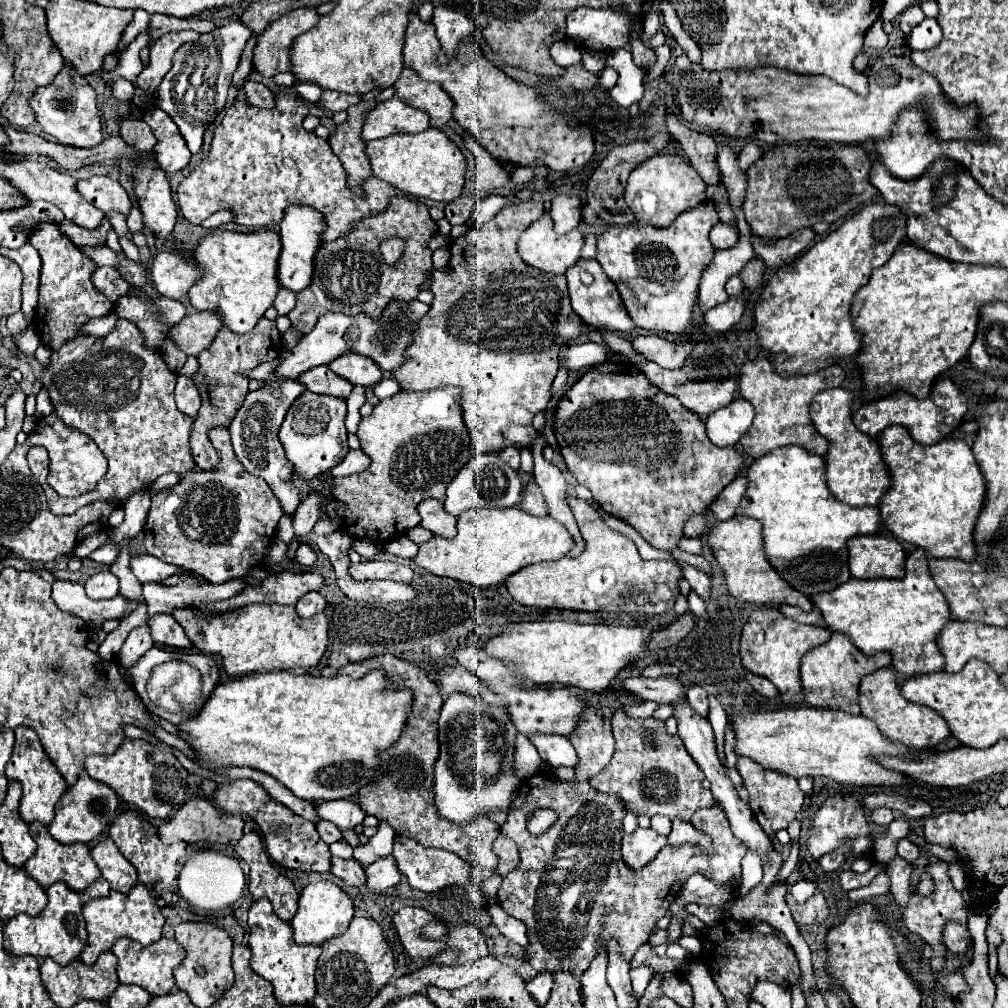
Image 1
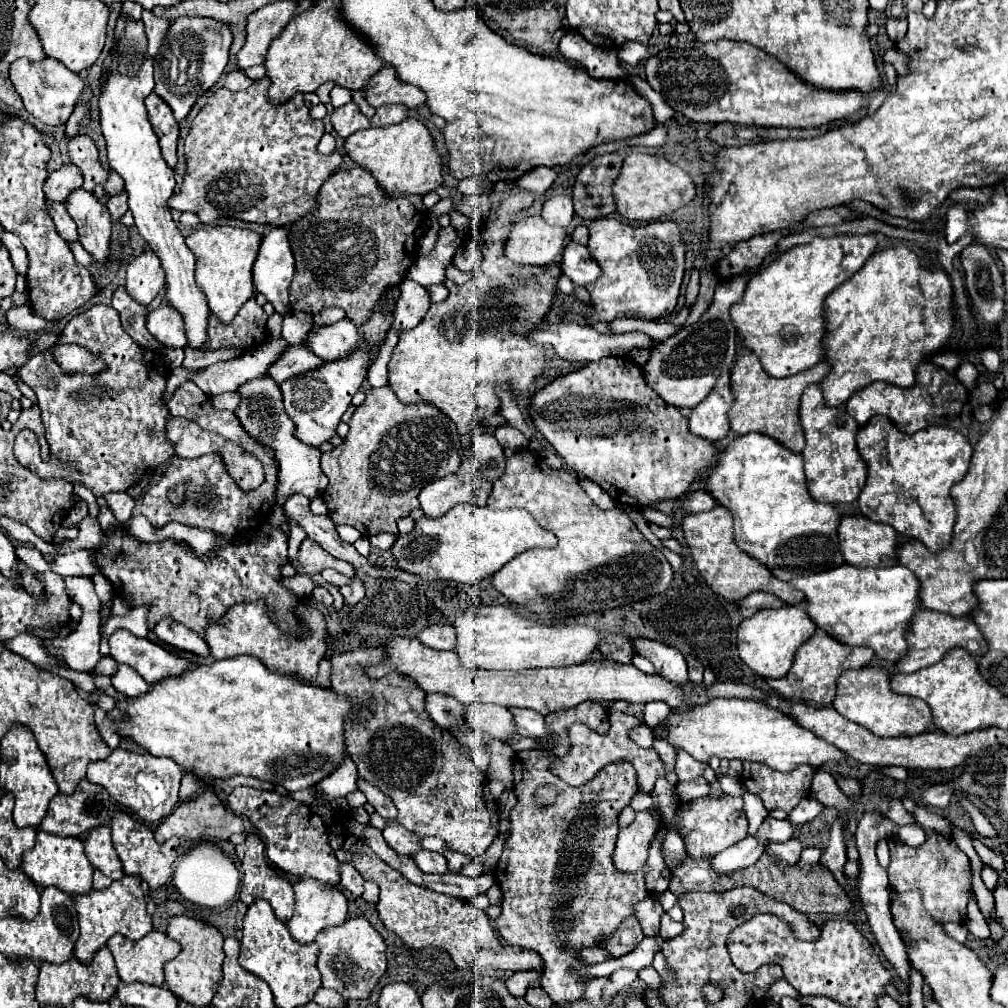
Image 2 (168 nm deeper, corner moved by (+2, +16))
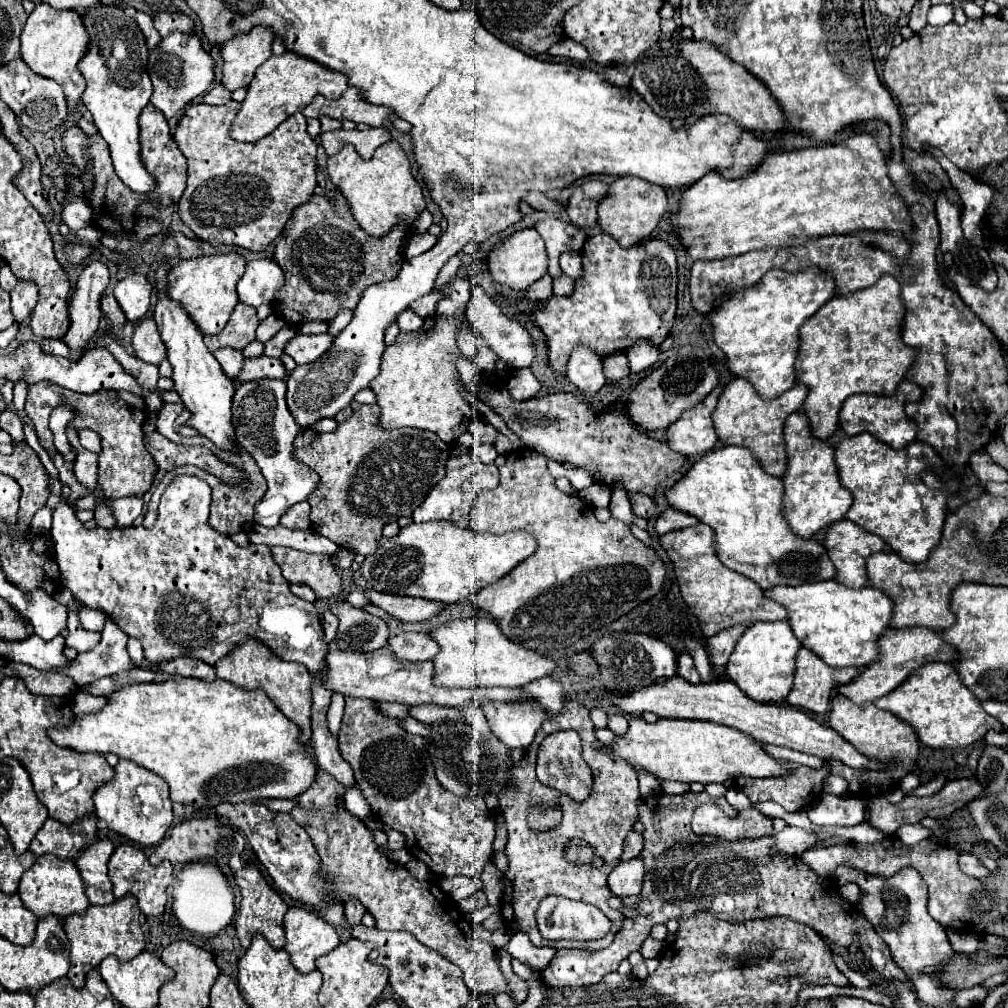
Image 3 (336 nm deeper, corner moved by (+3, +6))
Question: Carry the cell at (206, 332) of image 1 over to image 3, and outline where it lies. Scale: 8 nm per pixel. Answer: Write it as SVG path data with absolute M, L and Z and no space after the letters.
M144 318L140 322L138 330L134 332L132 344L134 344L134 350L136 350L134 354L138 358L142 358L144 362L160 364L162 360L166 360L168 348L160 338L160 332L158 332L158 326L156 326L154 318Z

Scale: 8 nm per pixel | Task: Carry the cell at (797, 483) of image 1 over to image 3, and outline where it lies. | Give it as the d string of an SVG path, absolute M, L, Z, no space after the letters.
M722 446L706 454L702 460L698 460L690 472L680 480L668 494L668 502L676 510L684 510L692 516L696 516L700 522L706 522L712 526L716 534L716 552L718 558L724 562L724 566L744 574L746 578L760 584L764 590L770 590L774 586L800 586L806 582L822 582L832 580L836 576L836 568L832 560L828 558L828 550L822 542L816 538L802 538L792 532L788 526L788 520L784 518L784 480L778 476L768 474L758 458L744 446Z

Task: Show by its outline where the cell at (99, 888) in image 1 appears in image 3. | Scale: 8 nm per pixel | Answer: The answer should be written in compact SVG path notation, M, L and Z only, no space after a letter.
M88 886L88 888L86 888L86 896L88 896L90 904L100 904L100 906L104 906L104 904L114 902L114 894L112 894L112 892L102 892L102 890L94 888L94 886Z

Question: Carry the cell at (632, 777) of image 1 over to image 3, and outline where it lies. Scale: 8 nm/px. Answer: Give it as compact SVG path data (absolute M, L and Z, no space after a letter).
M574 730L568 732L556 732L544 738L544 742L538 748L538 762L536 762L536 776L542 784L568 794L576 802L584 802L592 790L592 770L588 762L582 756L580 736Z

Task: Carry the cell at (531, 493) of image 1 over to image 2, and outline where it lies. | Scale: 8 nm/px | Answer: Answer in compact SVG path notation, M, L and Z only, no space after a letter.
M529 448L507 458L505 476L493 482L487 506L493 510L525 508L541 528L551 530L559 540L555 548L533 548L515 556L491 580L509 602L525 606L533 614L549 616L549 612L567 610L567 616L577 616L619 608L665 592L673 580L663 552L643 538L625 512L597 508L579 488L575 474L549 468L543 456Z

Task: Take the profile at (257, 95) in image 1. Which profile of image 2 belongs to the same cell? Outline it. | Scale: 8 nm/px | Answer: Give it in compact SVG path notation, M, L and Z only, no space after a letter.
M241 70L229 72L229 74L225 76L225 80L223 80L223 88L233 90L233 92L237 92L237 90L247 90L251 84L253 84L253 82L251 82L251 80L245 76L245 72L241 72Z

